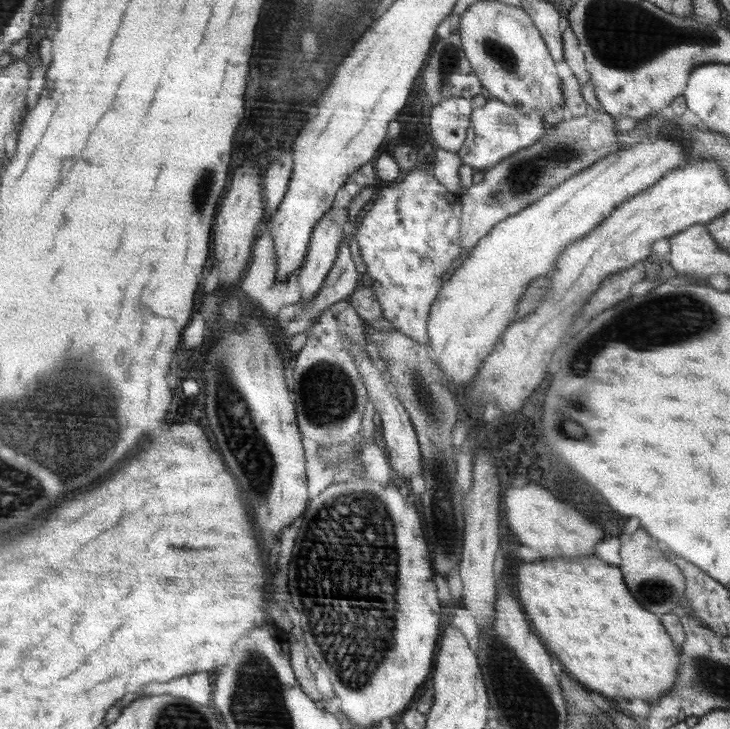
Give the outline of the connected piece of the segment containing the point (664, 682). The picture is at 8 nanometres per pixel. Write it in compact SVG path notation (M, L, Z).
M599 558L543 560L533 564L517 564L515 588L519 592L517 596L525 618L579 684L607 698L639 698L653 702L675 684L679 648L673 646L671 638L659 624L659 618L633 600L621 576L623 572L619 572L617 566L605 564Z

